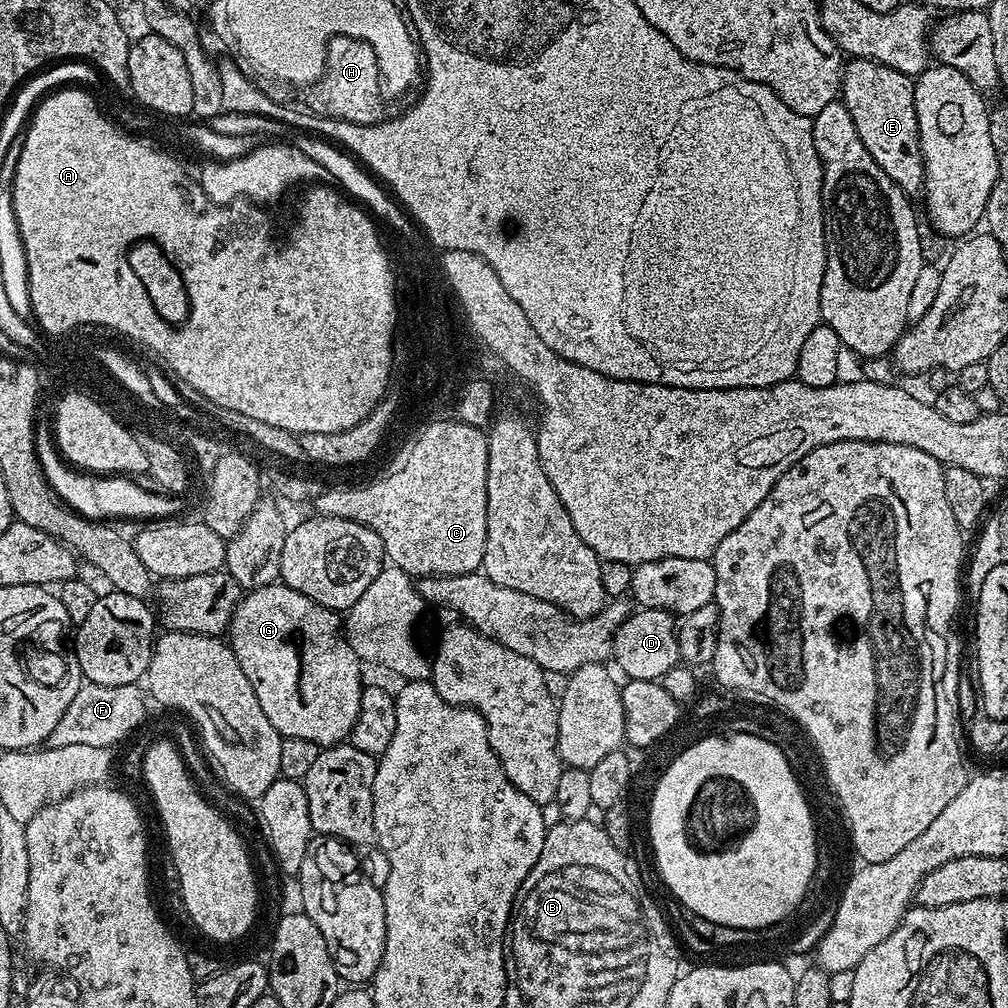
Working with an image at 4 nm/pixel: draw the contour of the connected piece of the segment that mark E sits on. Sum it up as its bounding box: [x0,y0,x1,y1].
[840,59,924,198]

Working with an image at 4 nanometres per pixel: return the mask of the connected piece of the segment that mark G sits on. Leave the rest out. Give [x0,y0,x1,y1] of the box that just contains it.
[227,582,366,746]

